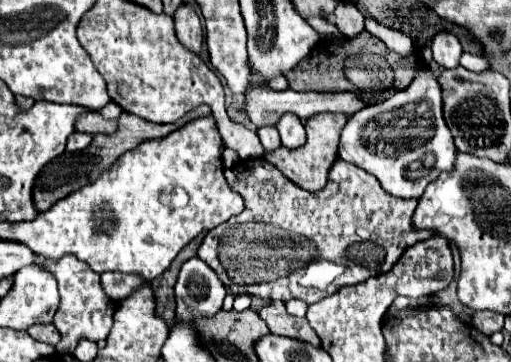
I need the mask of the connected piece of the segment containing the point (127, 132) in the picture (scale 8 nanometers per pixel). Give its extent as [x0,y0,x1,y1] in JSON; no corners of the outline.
[33,105,211,211]

